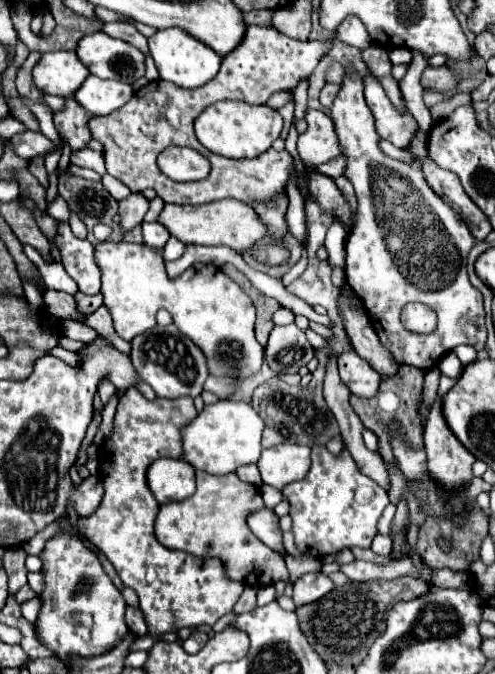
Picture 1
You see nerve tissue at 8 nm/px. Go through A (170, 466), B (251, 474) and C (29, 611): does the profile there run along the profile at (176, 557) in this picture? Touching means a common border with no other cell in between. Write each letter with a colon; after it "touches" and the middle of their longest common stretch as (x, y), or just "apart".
A: touches (147, 479)
B: apart
C: apart

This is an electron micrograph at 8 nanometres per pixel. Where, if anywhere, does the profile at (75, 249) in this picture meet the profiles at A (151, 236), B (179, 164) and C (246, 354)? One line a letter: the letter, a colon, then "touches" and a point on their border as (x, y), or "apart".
A: apart
B: apart
C: touches (98, 267)

